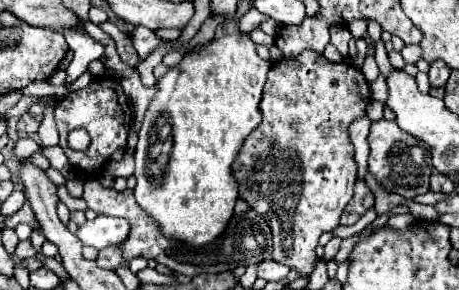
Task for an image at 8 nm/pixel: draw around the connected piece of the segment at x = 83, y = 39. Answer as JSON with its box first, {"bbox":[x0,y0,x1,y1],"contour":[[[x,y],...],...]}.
{"bbox":[63,30,105,84],"contour":[[[65,30],[63,36],[65,36],[69,48],[75,52],[73,62],[71,62],[69,68],[67,68],[67,82],[65,82],[65,84],[71,84],[71,82],[75,82],[75,80],[87,70],[87,66],[89,66],[93,60],[103,58],[103,54],[105,54],[105,44],[93,40],[89,34],[79,32],[79,30],[77,30],[77,32],[75,32],[75,30]]]}

